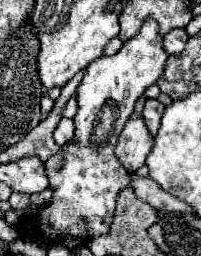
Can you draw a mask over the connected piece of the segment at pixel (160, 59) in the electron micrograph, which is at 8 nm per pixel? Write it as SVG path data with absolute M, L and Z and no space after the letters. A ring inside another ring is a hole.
M147 18L141 26L141 32L137 36L129 38L117 54L101 56L87 66L87 74L77 88L79 112L75 116L75 128L77 128L75 142L63 146L61 154L49 158L45 164L47 176L49 176L49 186L55 192L53 200L37 216L23 218L23 224L27 224L27 226L21 228L21 234L29 234L37 240L43 240L43 234L57 234L57 238L61 238L63 234L73 234L79 238L95 238L95 236L109 232L109 226L113 222L113 212L115 212L115 198L121 192L121 188L129 186L129 172L121 166L121 162L117 160L113 150L117 146L117 140L119 140L119 134L121 134L125 122L133 114L133 106L135 106L137 98L151 84L155 84L159 80L159 76L163 74L165 60L167 60L167 54L163 50L163 36L159 32L159 26L157 26L157 22L153 22L153 18Z

